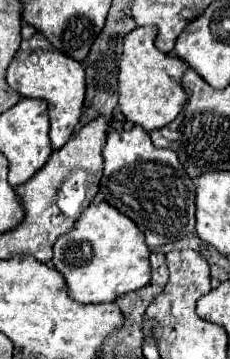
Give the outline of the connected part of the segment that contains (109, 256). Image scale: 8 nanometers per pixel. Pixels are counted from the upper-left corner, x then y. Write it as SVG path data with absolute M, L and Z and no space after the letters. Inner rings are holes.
M107 202L91 204L81 214L75 228L55 242L53 252L51 266L63 272L69 284L69 294L77 302L115 302L115 298L143 288L151 278L151 252L145 244L143 232L137 228L137 224L133 224L133 220L117 212L117 208L109 206Z

